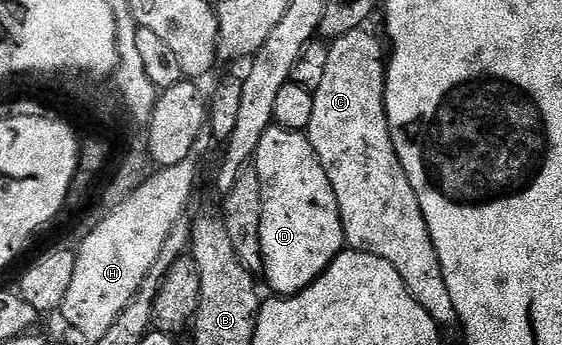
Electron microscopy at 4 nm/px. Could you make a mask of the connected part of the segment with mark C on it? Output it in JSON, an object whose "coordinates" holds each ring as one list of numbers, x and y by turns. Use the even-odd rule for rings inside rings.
{"coordinates":[[357,30,345,36,337,36,327,45,328,57,324,60,324,73,320,76,320,85,314,88,313,110,306,137,336,198,335,211,344,228,345,241,353,249,371,252,373,256,379,256,387,262,399,274,404,287,411,292,413,298,431,314,432,319,443,322,447,316,453,315,450,294,444,285,440,266,436,263,436,251,428,237,424,216,414,207,398,171,396,151,392,149,392,139,388,137,388,122,384,119,386,68,382,63,382,56,380,60,371,38,366,33,367,31]]}

